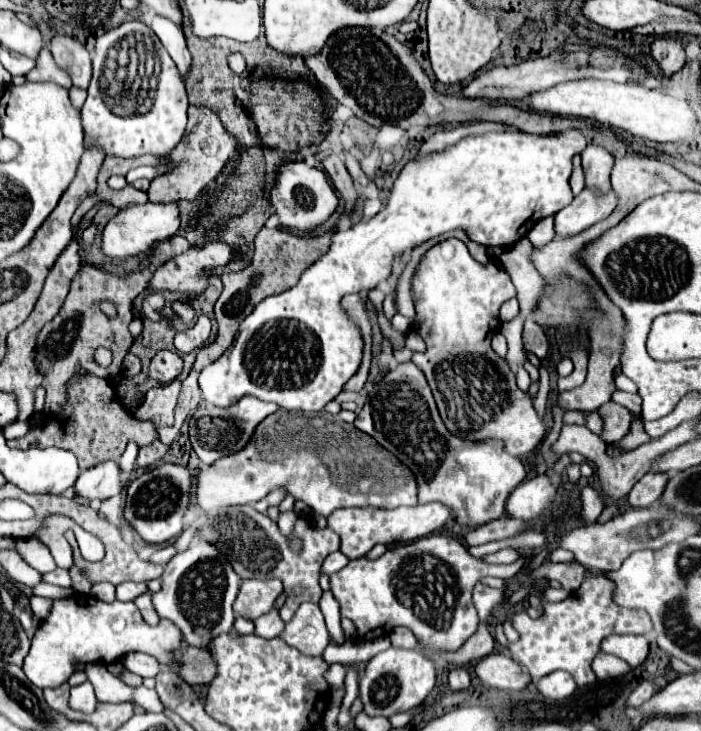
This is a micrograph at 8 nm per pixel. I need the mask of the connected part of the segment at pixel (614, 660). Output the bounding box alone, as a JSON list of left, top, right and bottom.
[593,651,629,679]

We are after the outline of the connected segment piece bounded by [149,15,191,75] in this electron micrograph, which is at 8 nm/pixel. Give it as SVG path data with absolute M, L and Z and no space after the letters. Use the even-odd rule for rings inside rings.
M155 15L151 19L149 27L159 37L159 41L163 43L163 47L169 51L169 55L175 61L177 69L181 71L181 75L185 75L189 71L189 67L191 67L191 55L187 51L185 35L183 35L181 27L177 23L173 23L171 19L161 17L161 15Z

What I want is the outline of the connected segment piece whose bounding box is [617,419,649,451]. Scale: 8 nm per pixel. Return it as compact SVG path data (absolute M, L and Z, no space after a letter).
M639 419L639 421L635 421L635 423L631 423L631 431L617 443L619 447L623 447L623 449L635 449L635 447L639 447L641 443L647 443L649 441L649 435L643 431L643 421Z

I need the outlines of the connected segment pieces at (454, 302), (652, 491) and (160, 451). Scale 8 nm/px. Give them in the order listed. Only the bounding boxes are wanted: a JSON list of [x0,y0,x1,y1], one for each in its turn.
[[411,239,545,457],[627,471,669,507],[137,441,169,467]]

